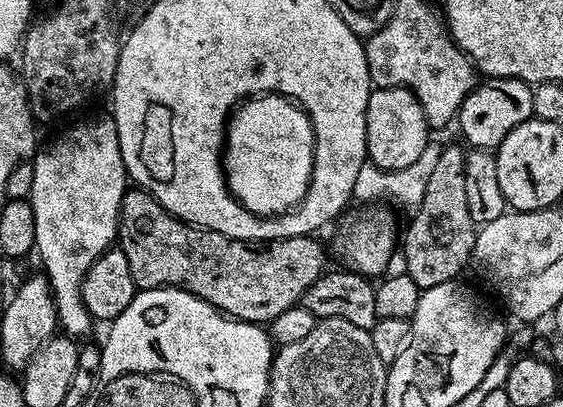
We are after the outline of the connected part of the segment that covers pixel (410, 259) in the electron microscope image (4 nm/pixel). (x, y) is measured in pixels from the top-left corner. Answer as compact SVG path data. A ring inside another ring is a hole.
M451 144L443 148L443 153L426 183L424 200L414 209L415 217L407 228L407 233L401 236L401 256L403 252L403 264L405 272L421 290L442 283L454 281L466 264L472 259L475 251L475 233L477 226L469 214L469 202L465 198L465 152L457 145Z

